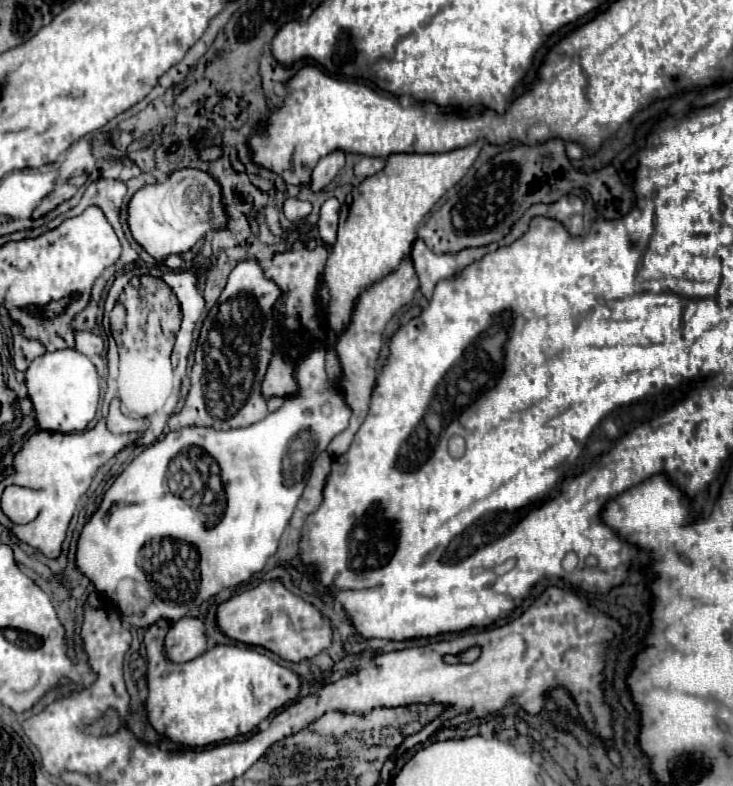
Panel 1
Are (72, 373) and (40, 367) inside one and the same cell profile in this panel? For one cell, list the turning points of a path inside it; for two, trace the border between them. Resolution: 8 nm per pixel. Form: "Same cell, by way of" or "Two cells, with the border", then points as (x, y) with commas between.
Same cell, by way of (56, 378)

